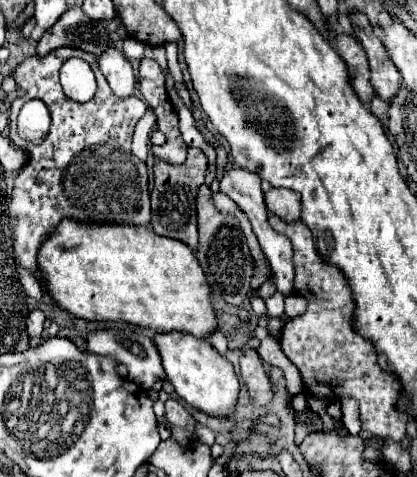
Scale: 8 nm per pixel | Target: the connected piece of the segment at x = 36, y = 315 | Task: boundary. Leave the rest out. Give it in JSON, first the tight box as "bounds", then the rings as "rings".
{"bounds":[28,310,44,338],"rings":[[[32,310],[30,314],[28,314],[28,334],[30,334],[30,338],[38,338],[40,334],[42,334],[42,324],[44,324],[44,312],[42,310]]]}

